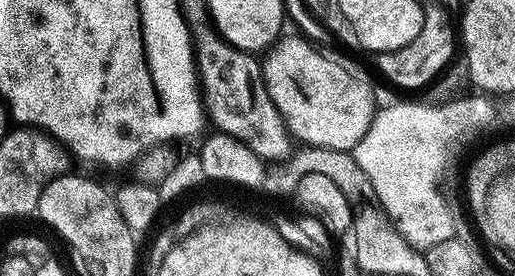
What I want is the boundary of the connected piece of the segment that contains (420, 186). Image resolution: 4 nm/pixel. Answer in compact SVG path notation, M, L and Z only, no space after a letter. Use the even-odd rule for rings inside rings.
M474 94L448 99L446 103L391 101L387 107L376 110L365 137L361 137L354 149L357 164L372 181L373 189L383 187L379 206L391 203L388 211L399 211L399 220L394 225L413 247L426 249L443 239L456 238L455 219L439 182L455 154L495 119L492 100Z

